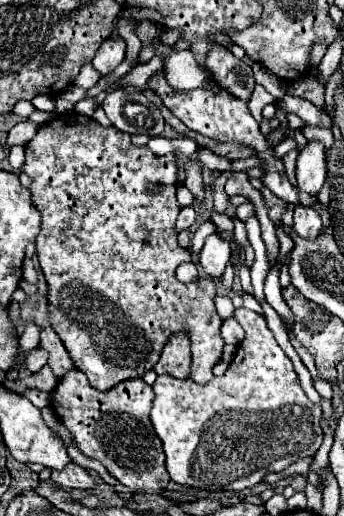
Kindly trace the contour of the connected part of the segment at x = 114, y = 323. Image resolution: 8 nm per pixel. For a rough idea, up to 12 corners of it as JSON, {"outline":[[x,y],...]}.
{"outline":[[76,112],[24,172],[50,324],[92,388],[186,332],[222,356],[184,284],[174,154]]}

